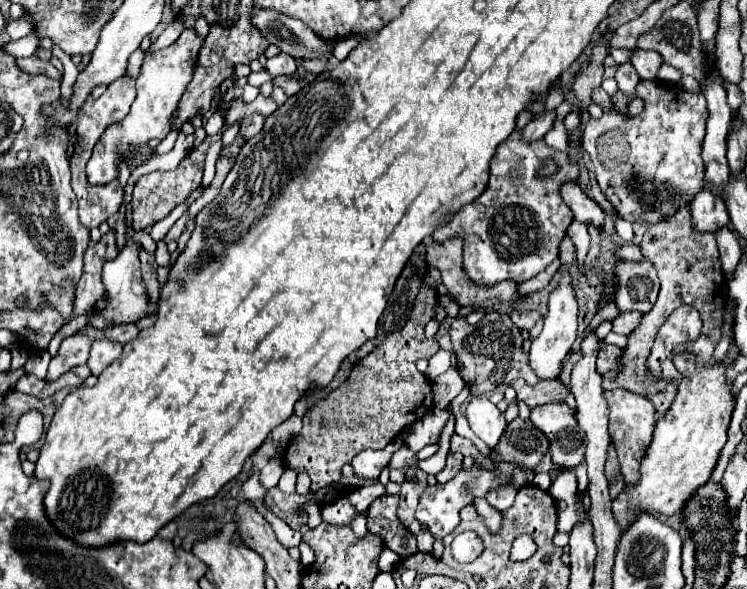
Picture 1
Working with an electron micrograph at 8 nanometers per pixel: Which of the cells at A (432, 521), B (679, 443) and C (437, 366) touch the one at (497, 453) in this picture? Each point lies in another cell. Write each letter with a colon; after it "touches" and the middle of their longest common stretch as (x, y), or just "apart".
A: touches (515, 463)
B: apart
C: apart

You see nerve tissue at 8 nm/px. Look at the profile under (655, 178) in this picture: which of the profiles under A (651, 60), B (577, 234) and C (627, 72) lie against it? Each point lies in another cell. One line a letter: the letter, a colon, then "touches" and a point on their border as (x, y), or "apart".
A: touches (649, 79)
B: apart
C: touches (635, 88)

